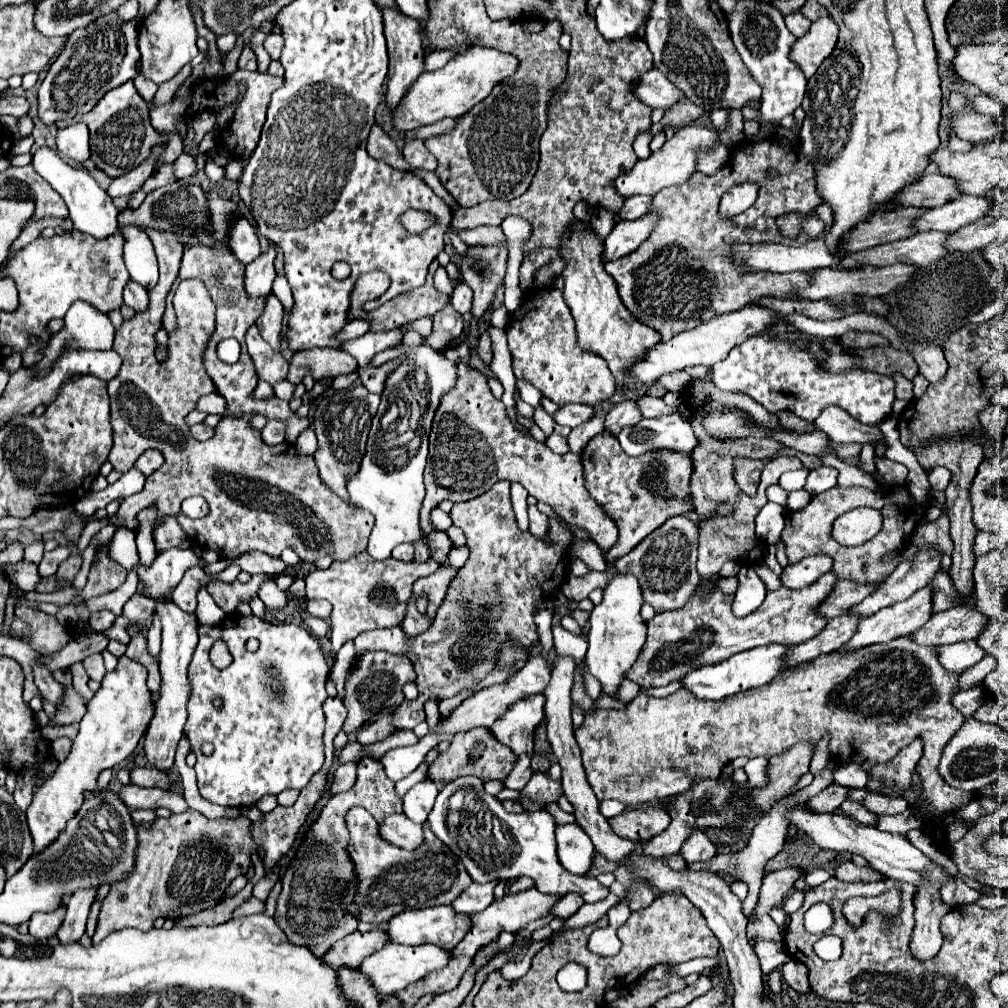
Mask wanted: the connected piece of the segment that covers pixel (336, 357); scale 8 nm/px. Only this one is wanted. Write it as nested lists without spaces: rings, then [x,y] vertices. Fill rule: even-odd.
[[[315,348],[293,354],[289,360],[289,372],[287,380],[291,384],[301,384],[303,376],[309,372],[315,380],[329,378],[329,376],[341,376],[357,370],[357,360],[353,360],[347,352],[333,352],[327,348]]]

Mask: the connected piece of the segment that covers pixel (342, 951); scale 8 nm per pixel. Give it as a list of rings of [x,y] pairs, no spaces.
[[[381,928],[371,930],[367,934],[355,930],[351,936],[345,936],[343,940],[335,942],[325,952],[325,956],[321,956],[321,960],[335,972],[339,968],[357,968],[357,964],[361,964],[361,960],[369,956],[369,952],[377,952],[377,948],[383,948],[385,942],[389,940],[385,940],[385,932]]]

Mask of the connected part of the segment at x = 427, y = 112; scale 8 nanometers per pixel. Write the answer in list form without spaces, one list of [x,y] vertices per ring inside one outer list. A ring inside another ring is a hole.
[[[467,48],[467,52],[453,56],[441,70],[419,76],[419,80],[405,92],[397,108],[391,110],[391,126],[397,132],[409,132],[427,124],[435,124],[443,118],[459,118],[477,102],[481,102],[491,92],[493,84],[497,84],[497,80],[511,76],[515,68],[517,62],[513,62],[513,56],[505,56],[493,48]]]

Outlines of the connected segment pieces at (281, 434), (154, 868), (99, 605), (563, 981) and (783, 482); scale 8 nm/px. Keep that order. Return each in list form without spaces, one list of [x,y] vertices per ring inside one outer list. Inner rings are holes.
[[[267,422],[265,428],[261,430],[261,438],[267,444],[281,444],[285,442],[285,426],[281,422]]]
[[[195,810],[157,818],[153,828],[137,830],[137,852],[133,872],[111,884],[103,900],[93,944],[119,928],[151,928],[155,918],[181,918],[213,908],[233,878],[245,874],[251,866],[249,854],[253,840],[249,836],[249,818],[207,820]]]
[[[127,574],[127,580],[123,586],[119,586],[117,590],[113,592],[107,592],[105,596],[99,596],[99,598],[91,598],[85,602],[87,610],[89,612],[97,612],[97,610],[111,610],[115,616],[119,616],[123,612],[123,606],[125,602],[137,592],[137,576]]]
[[[565,964],[557,972],[557,984],[565,992],[581,992],[587,984],[587,968],[583,964]]]
[[[801,468],[801,470],[795,470],[795,472],[785,472],[781,478],[779,478],[779,486],[787,492],[793,492],[793,490],[801,490],[805,486],[805,480],[807,480],[807,470]]]

